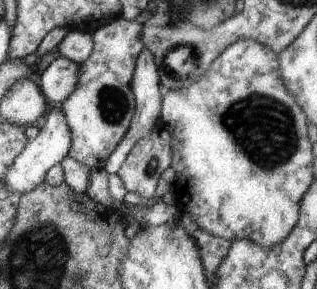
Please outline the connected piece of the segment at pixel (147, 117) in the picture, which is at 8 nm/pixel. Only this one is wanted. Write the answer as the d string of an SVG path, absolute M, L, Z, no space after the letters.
M148 46L142 48L142 52L138 54L136 58L136 65L134 66L134 74L132 74L132 80L130 80L130 90L134 94L134 100L136 102L136 113L132 118L132 123L126 132L124 138L119 143L119 146L110 154L108 160L104 164L104 170L108 175L117 174L118 170L122 167L122 164L126 161L130 150L134 147L134 144L138 140L142 140L142 136L148 136L154 128L154 124L159 122L158 114L160 114L160 104L162 104L162 91L160 87L160 75L157 72L157 67L152 57Z

